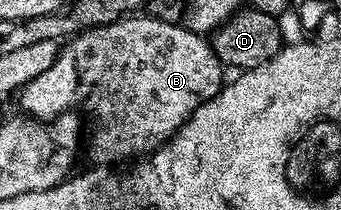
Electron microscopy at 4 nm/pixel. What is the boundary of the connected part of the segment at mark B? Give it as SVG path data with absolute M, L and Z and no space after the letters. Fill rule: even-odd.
M140 17L117 19L115 23L71 36L59 48L50 69L38 73L38 77L18 92L19 110L37 120L57 119L63 111L73 109L89 111L96 128L92 131L92 144L88 151L92 154L91 162L96 165L116 165L112 163L119 159L155 152L161 143L171 139L187 119L192 118L194 111L214 98L226 82L225 68L205 36L181 27L179 23L167 23L151 17L136 18Z

